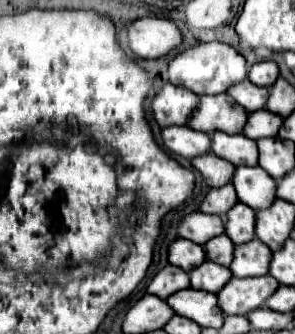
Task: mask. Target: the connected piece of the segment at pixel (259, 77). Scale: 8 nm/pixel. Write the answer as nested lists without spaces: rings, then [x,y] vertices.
[[[257,62],[251,66],[249,70],[249,80],[255,84],[255,86],[273,86],[273,82],[277,80],[279,76],[279,68],[275,62]]]

